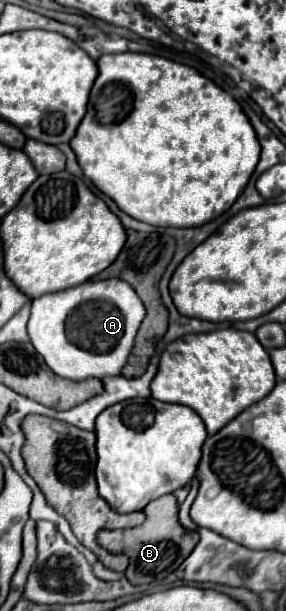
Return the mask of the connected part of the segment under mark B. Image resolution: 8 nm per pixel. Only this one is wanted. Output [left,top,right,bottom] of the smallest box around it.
[97,494,199,586]

